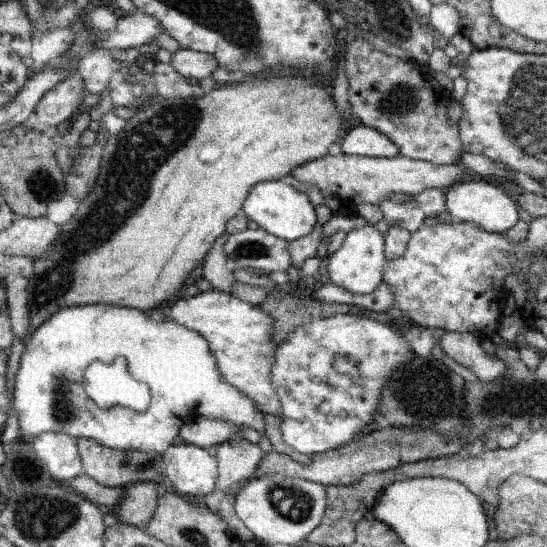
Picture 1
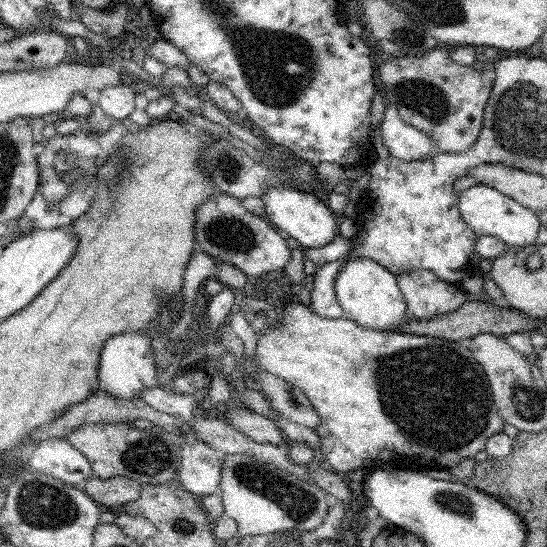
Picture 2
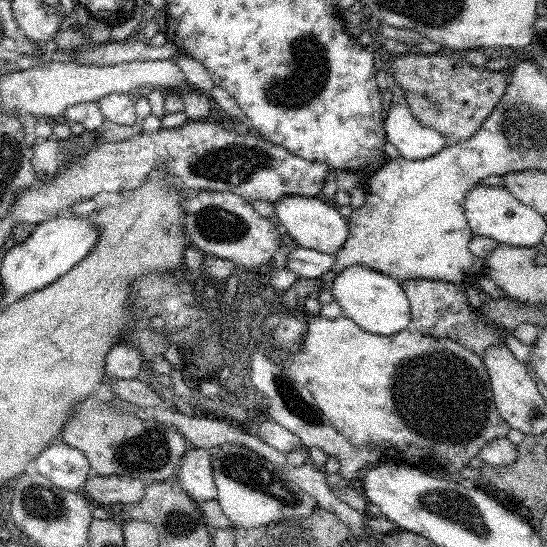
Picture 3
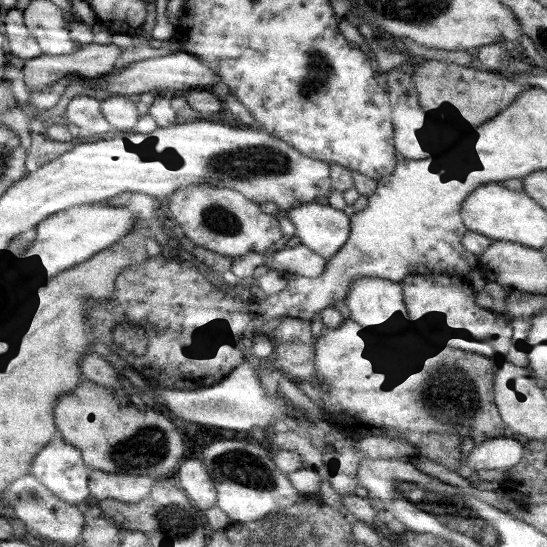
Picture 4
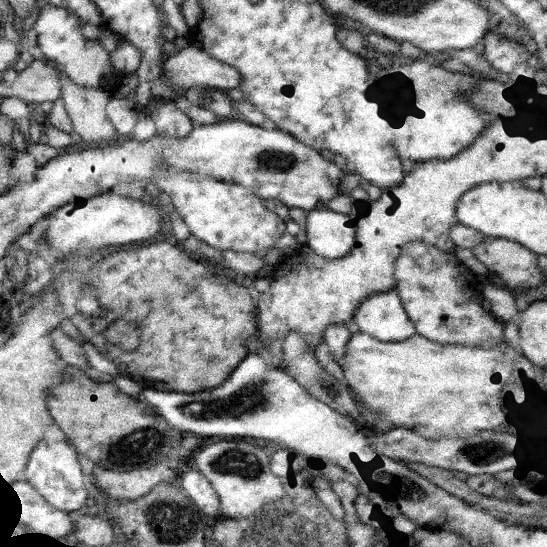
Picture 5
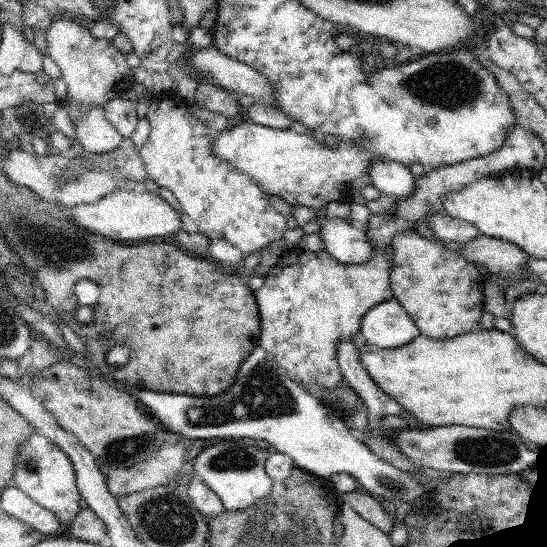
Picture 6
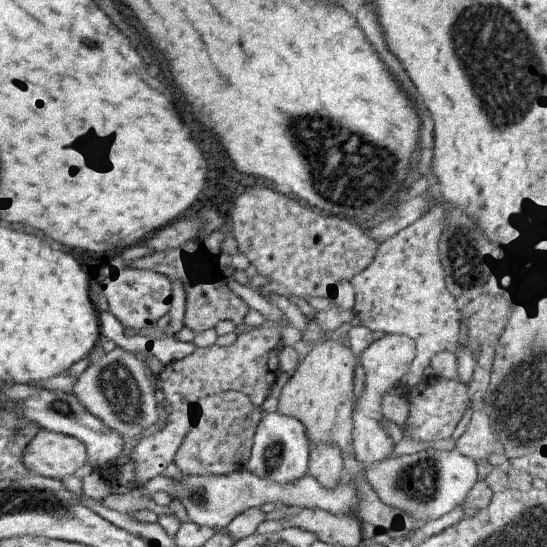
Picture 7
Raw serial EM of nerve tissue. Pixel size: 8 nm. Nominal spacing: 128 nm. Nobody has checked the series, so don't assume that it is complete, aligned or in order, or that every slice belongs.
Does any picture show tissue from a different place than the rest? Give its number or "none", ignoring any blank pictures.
7

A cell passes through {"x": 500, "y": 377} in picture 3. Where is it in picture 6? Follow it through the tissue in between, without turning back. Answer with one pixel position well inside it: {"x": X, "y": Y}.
{"x": 532, "y": 423}

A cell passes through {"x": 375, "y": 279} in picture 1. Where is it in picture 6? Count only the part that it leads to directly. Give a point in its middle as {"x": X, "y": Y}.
{"x": 387, "y": 325}

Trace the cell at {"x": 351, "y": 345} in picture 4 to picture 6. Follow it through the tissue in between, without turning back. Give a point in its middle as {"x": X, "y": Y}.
{"x": 475, "y": 379}

